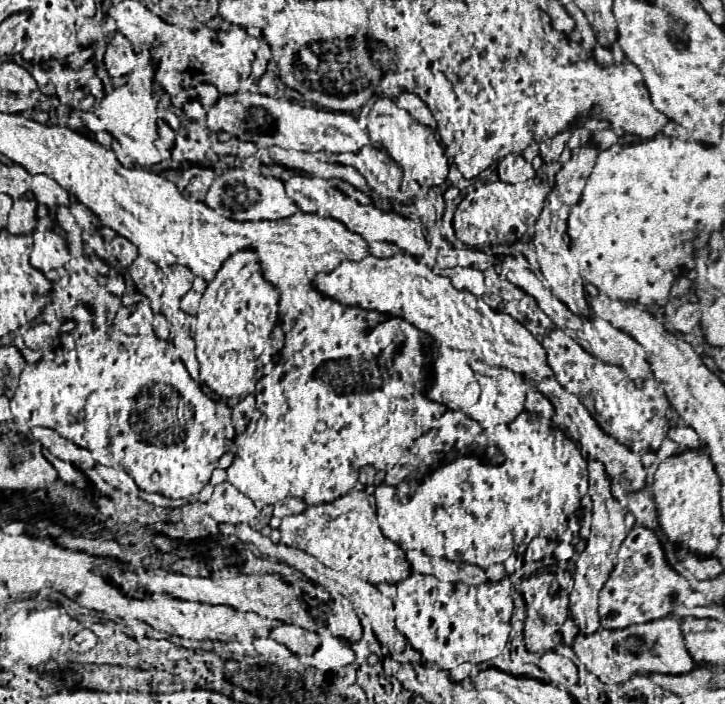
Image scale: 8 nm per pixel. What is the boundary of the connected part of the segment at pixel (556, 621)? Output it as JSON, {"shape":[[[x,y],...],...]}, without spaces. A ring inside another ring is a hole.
{"shape":[[[541,573],[529,579],[523,579],[517,587],[527,605],[525,621],[525,645],[529,651],[545,653],[561,641],[561,625],[571,617],[570,605],[573,595],[573,579],[567,573]]]}

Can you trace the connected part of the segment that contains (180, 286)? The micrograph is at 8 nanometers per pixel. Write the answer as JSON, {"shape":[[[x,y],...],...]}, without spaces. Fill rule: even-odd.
{"shape":[[[181,265],[173,267],[169,271],[169,275],[163,275],[165,295],[169,295],[169,297],[181,297],[189,289],[191,281],[193,281],[193,275],[185,267],[181,267]]]}

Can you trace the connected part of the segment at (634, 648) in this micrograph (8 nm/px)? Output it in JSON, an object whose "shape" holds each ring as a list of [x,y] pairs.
{"shape":[[[661,617],[649,623],[629,625],[613,631],[599,627],[593,631],[593,635],[577,635],[573,651],[585,671],[593,673],[605,683],[625,683],[639,671],[683,673],[693,667],[693,661],[679,637],[679,623],[675,617]]]}

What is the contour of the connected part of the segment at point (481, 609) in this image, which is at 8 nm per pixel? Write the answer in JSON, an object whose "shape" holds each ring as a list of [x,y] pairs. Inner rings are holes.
{"shape":[[[421,574],[413,575],[397,585],[395,609],[397,629],[427,661],[449,671],[463,661],[485,663],[495,659],[509,643],[513,585],[509,579],[485,581],[479,585],[449,583],[439,585],[435,579]],[[413,615],[413,623],[411,623]]]}

